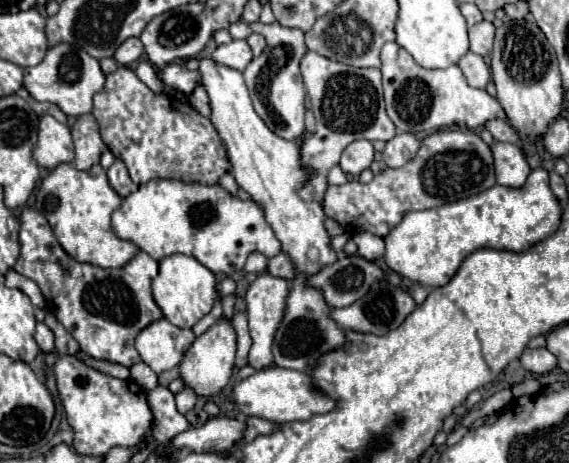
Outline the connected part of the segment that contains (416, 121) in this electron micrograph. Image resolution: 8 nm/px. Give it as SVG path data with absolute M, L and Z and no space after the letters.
M387 42L383 46L381 60L387 116L395 124L397 132L419 134L451 124L461 128L479 128L495 118L507 122L501 104L485 90L471 88L459 66L449 66L445 70L425 70L397 42Z

